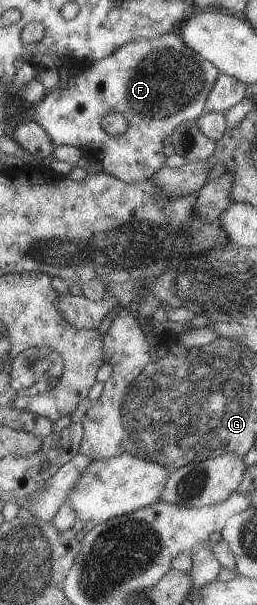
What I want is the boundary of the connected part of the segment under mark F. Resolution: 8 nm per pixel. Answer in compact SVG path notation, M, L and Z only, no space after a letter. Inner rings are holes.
M178 30L166 32L164 35L152 39L132 40L127 44L124 44L122 48L118 48L116 52L111 53L110 56L96 60L95 62L92 62L92 65L87 64L87 66L78 67L77 74L69 78L67 88L55 87L50 89L36 105L34 121L37 121L44 129L46 129L47 134L52 138L56 148L64 144L79 147L83 151L89 152L90 155L97 158L103 167L103 171L112 174L114 177L123 179L128 183L152 180L156 175L156 172L165 166L164 161L166 161L166 153L164 153L164 139L166 139L168 135L172 136L176 131L176 128L179 128L185 121L198 120L199 117L206 112L207 99L212 87L214 87L218 73L219 70L215 68L215 65L212 65L203 55L200 55L200 53L186 45L186 42L183 40L183 37ZM117 111L126 117L128 129L123 134L110 135L104 131L102 121L104 121L106 115L116 113Z

